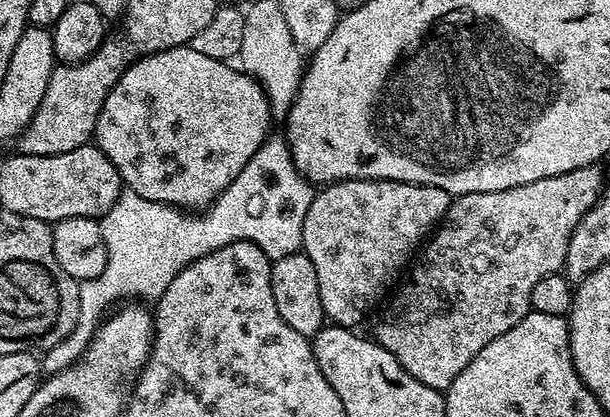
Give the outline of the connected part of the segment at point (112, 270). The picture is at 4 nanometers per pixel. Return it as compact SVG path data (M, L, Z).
M276 133L269 134L264 144L250 157L242 173L238 173L228 188L199 214L150 201L138 193L125 190L120 200L99 220L102 241L108 254L106 267L98 278L80 283L80 316L76 327L62 342L43 352L43 370L55 373L71 367L88 347L92 334L109 308L129 297L143 297L148 301L159 299L166 289L170 289L170 281L174 281L186 265L198 261L198 257L214 253L214 249L222 249L238 241L250 241L258 245L269 260L297 254L306 229L307 223L304 222L307 219L309 222L313 207L313 184L303 178L292 164L287 138Z

